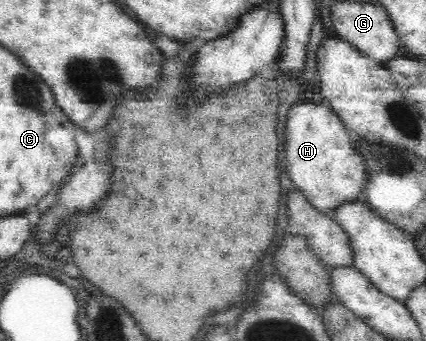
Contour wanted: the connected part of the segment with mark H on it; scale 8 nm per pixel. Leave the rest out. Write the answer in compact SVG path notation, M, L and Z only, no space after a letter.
M326 103L296 104L288 110L284 130L286 172L294 186L318 210L330 215L336 205L360 200L365 181L365 164L362 157L350 148L352 138L338 115Z

